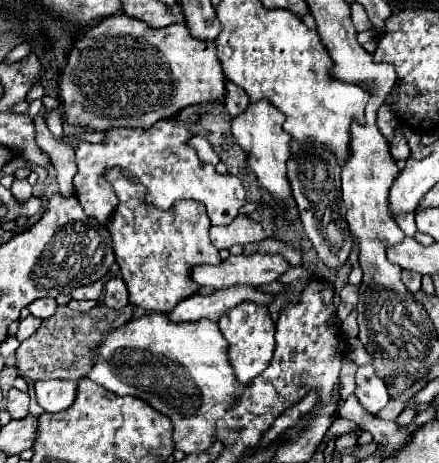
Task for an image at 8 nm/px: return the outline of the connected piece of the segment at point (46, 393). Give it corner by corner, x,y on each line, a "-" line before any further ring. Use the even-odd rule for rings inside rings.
37,381
35,393
45,411
57,413
73,405
77,397
77,381

